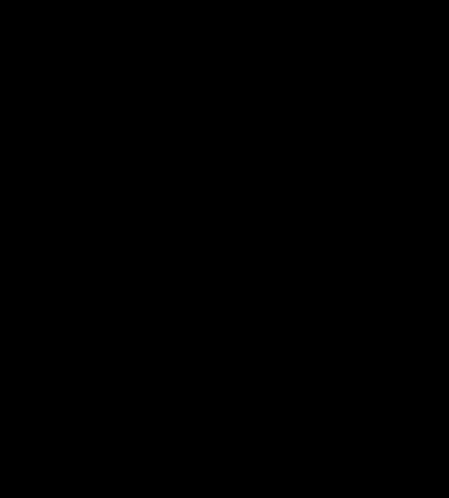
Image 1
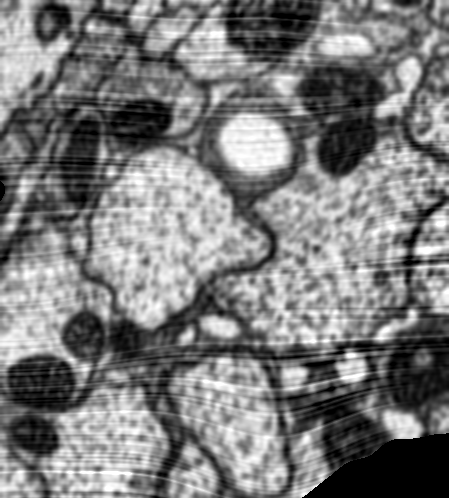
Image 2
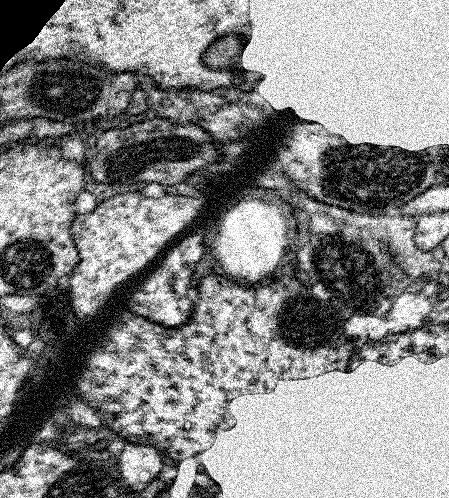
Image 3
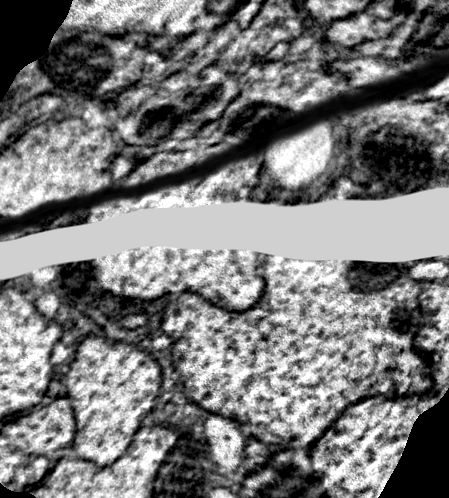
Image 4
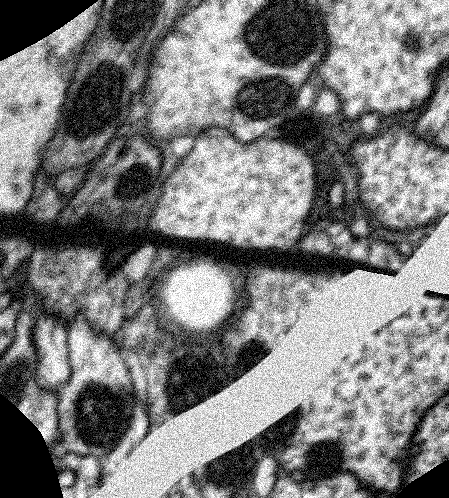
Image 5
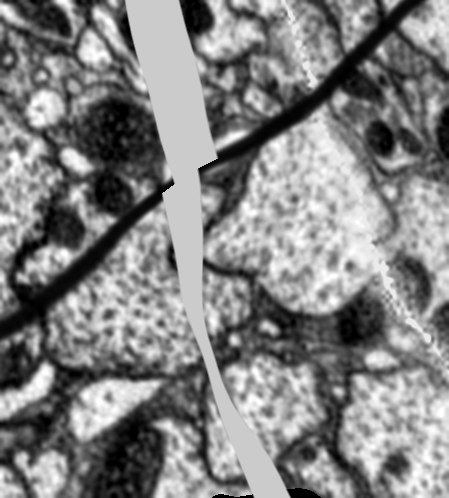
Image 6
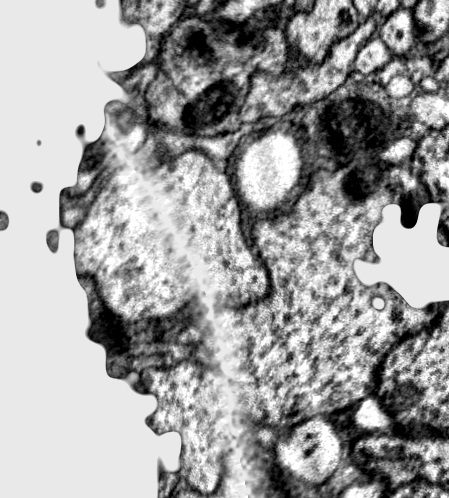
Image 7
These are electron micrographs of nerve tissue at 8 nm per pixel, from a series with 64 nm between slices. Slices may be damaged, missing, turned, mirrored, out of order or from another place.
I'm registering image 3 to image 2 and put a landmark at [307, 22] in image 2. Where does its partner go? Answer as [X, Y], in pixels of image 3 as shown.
[386, 210]

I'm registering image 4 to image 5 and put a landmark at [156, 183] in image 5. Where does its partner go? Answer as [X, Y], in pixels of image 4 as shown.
[159, 148]

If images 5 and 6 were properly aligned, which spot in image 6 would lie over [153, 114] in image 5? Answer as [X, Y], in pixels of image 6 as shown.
[431, 183]

